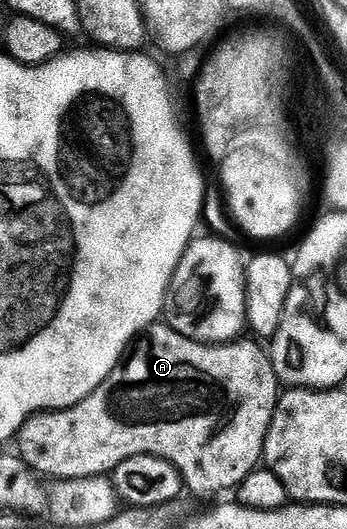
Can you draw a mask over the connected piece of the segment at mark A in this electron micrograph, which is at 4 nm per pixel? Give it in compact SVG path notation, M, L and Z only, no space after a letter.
M167 325L149 327L135 340L130 354L121 362L120 366L114 368L106 377L106 381L102 381L102 385L98 385L98 389L90 392L85 399L75 403L73 407L64 407L60 411L42 411L38 415L30 416L24 422L18 436L19 458L23 459L24 464L31 467L37 476L49 475L49 480L55 481L57 479L83 479L90 475L104 477L114 472L116 467L122 465L127 459L139 455L156 455L158 458L172 463L180 471L187 490L192 490L196 495L214 495L218 491L228 491L231 487L232 490L239 488L240 482L251 471L255 471L261 466L264 459L264 442L268 436L272 418L276 415L277 402L282 394L282 384L274 373L271 354L265 348L263 351L256 343L244 342L233 341L219 345L200 343L197 339L186 337Z

